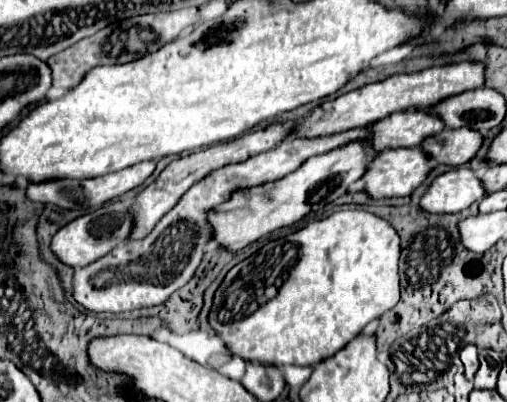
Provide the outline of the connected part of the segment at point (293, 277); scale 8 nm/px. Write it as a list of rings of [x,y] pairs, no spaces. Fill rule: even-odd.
[[[337,211],[337,213],[329,215],[327,219],[313,221],[307,227],[303,227],[287,237],[281,237],[277,241],[269,241],[257,253],[253,253],[251,257],[247,257],[245,261],[235,265],[225,275],[221,287],[215,293],[213,309],[209,313],[211,327],[217,331],[217,335],[223,337],[225,345],[233,353],[237,353],[239,357],[243,357],[247,361],[259,361],[259,363],[267,363],[267,365],[315,365],[315,363],[335,355],[353,337],[357,337],[369,321],[381,317],[385,311],[389,311],[391,307],[397,305],[399,295],[401,295],[401,289],[399,289],[399,257],[401,257],[401,253],[399,251],[401,251],[401,237],[397,235],[397,231],[393,231],[389,221],[379,219],[377,215],[369,215],[365,211]]]

